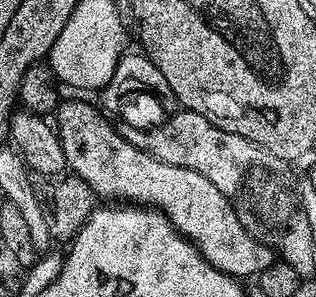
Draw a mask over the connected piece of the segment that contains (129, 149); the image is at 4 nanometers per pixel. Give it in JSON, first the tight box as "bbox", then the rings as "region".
{"bbox":[54,98,274,280],"region":[[[72,98],[61,101],[54,111],[54,125],[60,135],[60,143],[64,149],[64,161],[67,169],[79,175],[86,184],[90,184],[92,193],[104,200],[119,200],[124,204],[139,204],[145,208],[159,210],[161,214],[172,222],[174,229],[184,235],[188,241],[193,242],[200,249],[200,255],[214,268],[218,268],[224,274],[231,274],[237,280],[245,280],[251,276],[258,276],[274,261],[274,251],[269,246],[264,246],[242,224],[242,220],[236,215],[231,202],[206,176],[186,168],[182,164],[171,166],[130,144],[121,136],[119,129],[111,126],[105,115],[95,105],[88,102],[79,102]]]}

